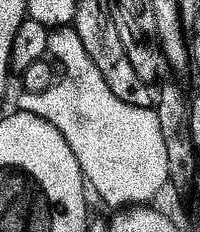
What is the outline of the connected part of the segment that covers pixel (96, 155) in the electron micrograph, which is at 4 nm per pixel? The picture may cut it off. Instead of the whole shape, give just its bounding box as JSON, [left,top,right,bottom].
[25,26,169,210]

